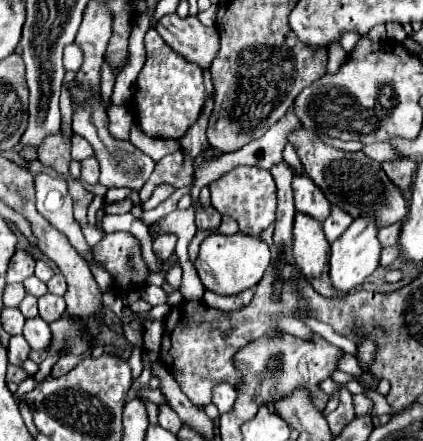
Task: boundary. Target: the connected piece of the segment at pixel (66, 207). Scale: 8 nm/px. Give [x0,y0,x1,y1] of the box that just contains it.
[34,174,92,256]

